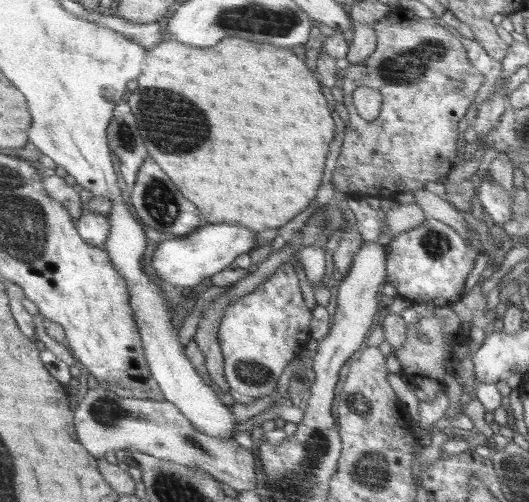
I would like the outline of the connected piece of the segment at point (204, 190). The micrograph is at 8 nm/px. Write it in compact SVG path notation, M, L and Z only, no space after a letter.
M174 37L168 41L162 40L151 48L146 61L146 75L142 74L142 79L138 79L138 89L132 95L129 93L126 100L132 107L148 156L161 167L162 172L170 178L174 186L178 187L180 193L200 209L206 221L209 224L234 223L257 233L265 229L278 229L308 208L322 183L328 145L334 139L334 121L330 117L326 97L320 93L318 81L314 79L314 75L302 59L298 59L290 48L274 47L268 43L256 45L246 39L222 39L218 45L208 49L190 47L190 44L182 43Z

